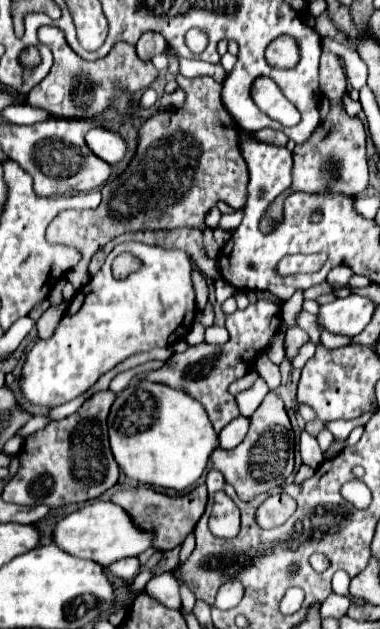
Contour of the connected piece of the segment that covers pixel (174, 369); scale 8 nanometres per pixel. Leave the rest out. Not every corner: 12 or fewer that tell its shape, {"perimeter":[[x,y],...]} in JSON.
{"perimeter":[[278,304],[228,314],[230,340],[174,354],[146,380],[180,388],[216,432],[238,418],[228,386],[280,330]]}

